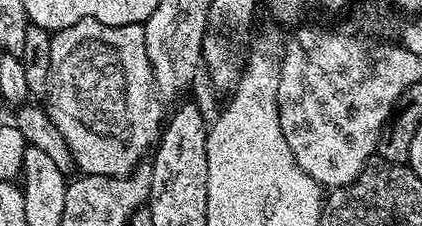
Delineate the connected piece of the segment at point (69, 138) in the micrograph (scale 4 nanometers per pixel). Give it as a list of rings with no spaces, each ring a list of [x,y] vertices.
[[[81,21],[72,27],[57,30],[52,36],[52,71],[50,72],[50,92],[48,94],[48,112],[56,123],[60,135],[68,143],[70,152],[74,154],[74,164],[83,174],[104,175],[105,177],[129,177],[139,165],[142,157],[151,152],[152,146],[160,135],[164,123],[163,102],[158,96],[158,88],[152,75],[152,63],[148,63],[148,47],[144,47],[144,24],[141,25],[105,25],[99,21]]]

